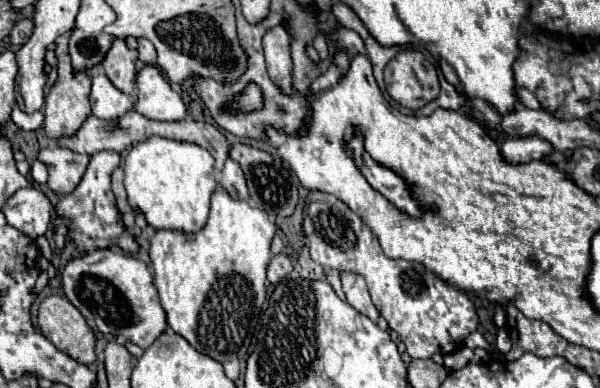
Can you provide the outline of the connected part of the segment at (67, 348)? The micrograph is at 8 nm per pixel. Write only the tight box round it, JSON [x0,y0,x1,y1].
[37,295,97,367]

